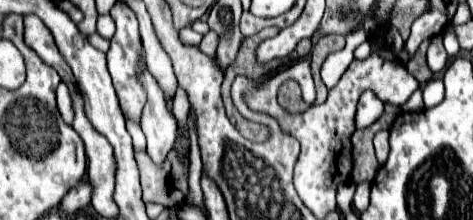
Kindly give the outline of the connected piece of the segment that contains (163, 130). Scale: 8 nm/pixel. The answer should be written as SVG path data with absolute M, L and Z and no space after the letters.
M142 73L142 85L148 91L148 103L142 113L142 131L148 139L148 155L156 165L162 165L166 161L166 155L172 149L172 143L176 141L176 119L166 107L164 95L160 87L156 85L154 77L150 73Z

